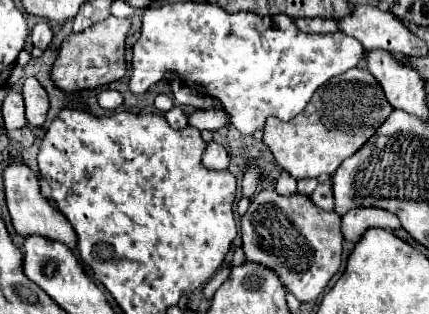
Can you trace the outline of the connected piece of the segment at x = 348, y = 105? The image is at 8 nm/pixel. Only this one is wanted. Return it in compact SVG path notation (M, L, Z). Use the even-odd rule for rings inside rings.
M354 67L318 87L302 115L296 115L288 123L270 117L264 127L264 143L270 147L278 165L294 179L334 175L340 163L354 155L390 113L392 105L384 97L380 83L368 71ZM356 91L358 99L352 101L352 93L356 95Z

